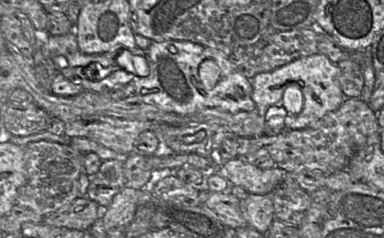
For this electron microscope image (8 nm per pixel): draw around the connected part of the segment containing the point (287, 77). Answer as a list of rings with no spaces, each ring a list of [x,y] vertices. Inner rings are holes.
[[[322,53],[305,56],[293,60],[273,71],[260,72],[251,80],[251,98],[255,102],[256,112],[260,117],[266,119],[267,111],[270,115],[277,115],[275,111],[283,106],[283,93],[289,85],[298,85],[302,89],[304,102],[303,109],[298,114],[286,114],[283,119],[280,115],[274,118],[274,123],[270,124],[264,120],[264,134],[279,134],[283,130],[295,130],[309,127],[309,125],[323,118],[328,112],[336,110],[346,99],[340,87],[340,69]]]

